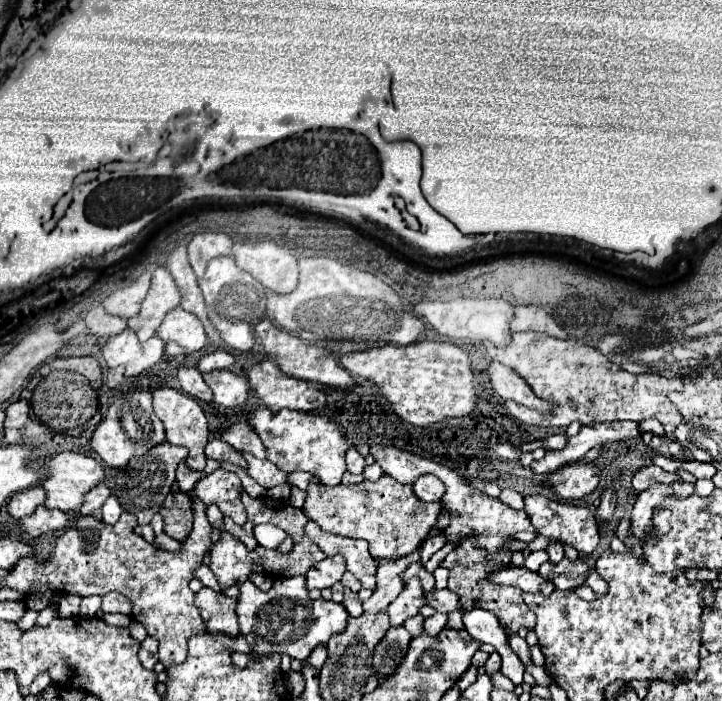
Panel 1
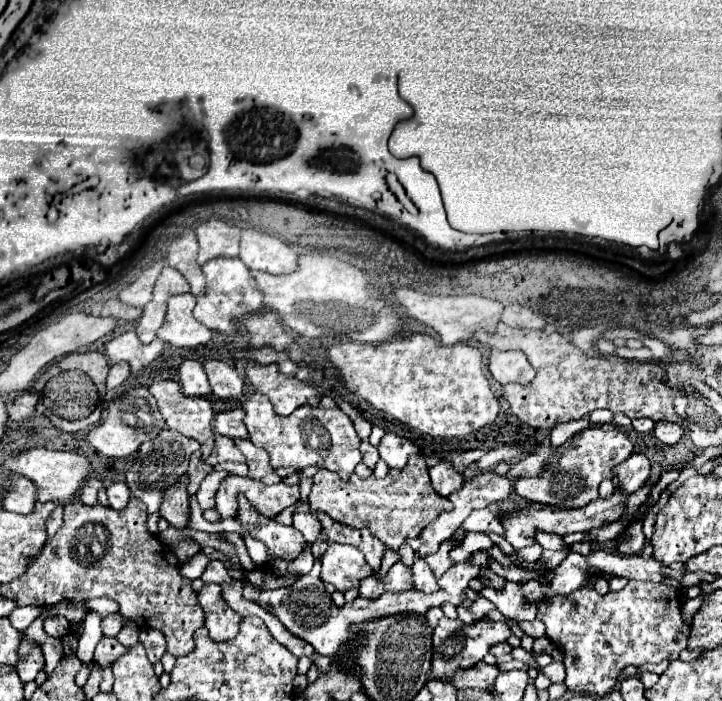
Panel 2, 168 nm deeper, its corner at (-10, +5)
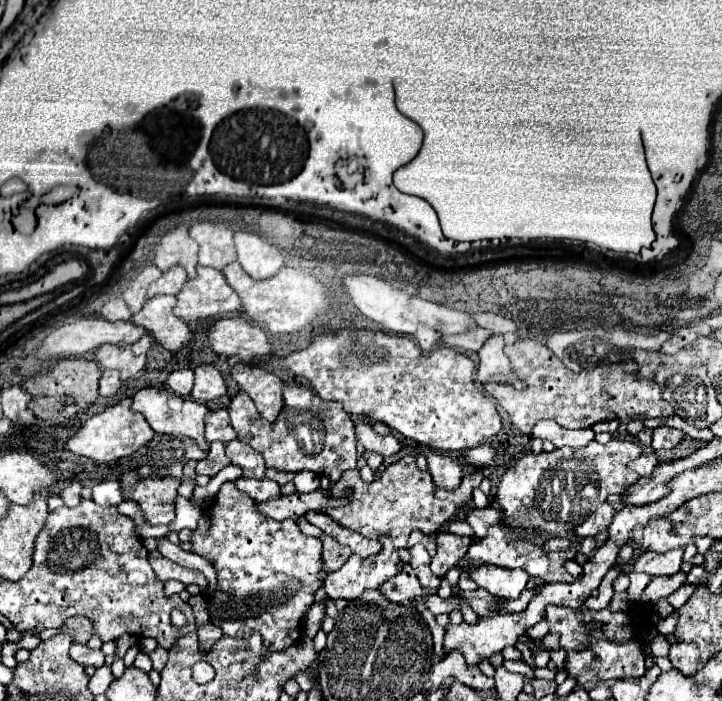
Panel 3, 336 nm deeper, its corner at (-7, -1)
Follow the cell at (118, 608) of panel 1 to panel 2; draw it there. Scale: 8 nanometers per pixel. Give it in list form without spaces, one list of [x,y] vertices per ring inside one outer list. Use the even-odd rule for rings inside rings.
[[[101,596],[101,598],[95,598],[95,600],[87,600],[85,606],[87,606],[87,610],[95,610],[95,612],[99,612],[103,618],[105,618],[107,614],[117,612],[117,604],[115,604],[115,600],[111,600],[111,598],[107,598],[107,596]]]

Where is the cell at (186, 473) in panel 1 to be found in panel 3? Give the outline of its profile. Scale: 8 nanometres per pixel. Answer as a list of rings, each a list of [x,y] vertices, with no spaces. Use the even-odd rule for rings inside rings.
[[[196,460],[186,462],[186,466],[184,466],[184,476],[182,476],[182,482],[178,486],[178,494],[184,496],[184,498],[192,498],[192,492],[194,492],[194,486],[196,486],[194,484],[194,478],[196,478],[194,468],[196,468]]]

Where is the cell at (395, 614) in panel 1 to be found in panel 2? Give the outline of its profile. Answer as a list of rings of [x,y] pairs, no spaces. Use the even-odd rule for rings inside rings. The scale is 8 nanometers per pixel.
[[[415,558],[415,564],[413,564],[413,586],[415,590],[421,590],[425,594],[431,594],[431,592],[437,592],[439,586],[437,586],[437,580],[431,572],[431,568],[427,566],[427,562],[423,558]]]

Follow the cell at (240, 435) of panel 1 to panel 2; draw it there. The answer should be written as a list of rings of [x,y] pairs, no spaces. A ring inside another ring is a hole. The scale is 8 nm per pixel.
[[[227,410],[227,412],[219,412],[215,418],[213,418],[213,432],[215,434],[221,434],[221,436],[227,436],[227,438],[249,438],[249,432],[243,424],[243,416],[245,412],[243,410]]]

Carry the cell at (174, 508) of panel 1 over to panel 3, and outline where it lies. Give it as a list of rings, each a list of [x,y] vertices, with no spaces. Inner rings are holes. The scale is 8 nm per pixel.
[[[136,470],[120,476],[124,500],[134,500],[148,524],[170,524],[174,520],[174,500],[178,478],[136,478]]]

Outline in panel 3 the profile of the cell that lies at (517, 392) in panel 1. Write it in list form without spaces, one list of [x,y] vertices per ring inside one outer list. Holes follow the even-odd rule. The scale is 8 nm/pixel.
[[[492,334],[486,338],[482,348],[478,350],[478,360],[482,360],[482,368],[478,364],[478,380],[486,382],[494,374],[502,374],[508,380],[516,378],[510,368],[510,360],[504,354],[504,338],[500,334]]]

